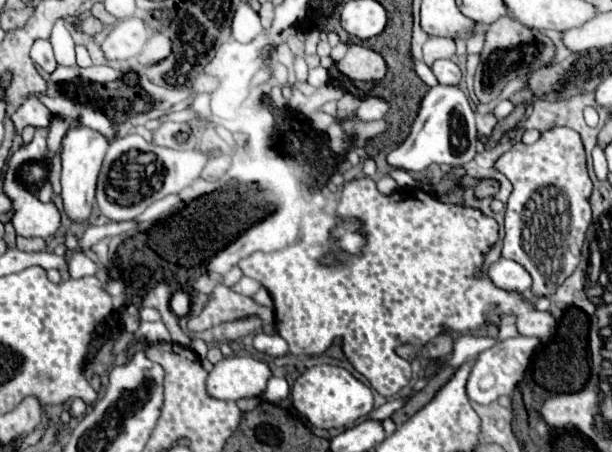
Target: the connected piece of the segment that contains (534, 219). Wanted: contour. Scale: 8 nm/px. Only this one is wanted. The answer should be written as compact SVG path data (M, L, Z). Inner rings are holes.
M552 127L532 145L516 143L498 157L494 167L504 173L514 187L506 205L502 257L524 265L532 275L530 289L534 297L552 297L576 269L586 229L592 223L588 203L592 181L586 169L582 139L570 127Z

